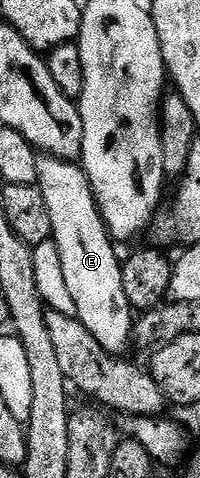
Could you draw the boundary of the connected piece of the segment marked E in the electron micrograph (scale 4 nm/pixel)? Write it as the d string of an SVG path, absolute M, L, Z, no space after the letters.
M44 155L38 158L38 177L42 197L46 197L46 209L50 213L52 226L51 242L60 249L62 257L62 277L66 277L66 285L70 289L70 297L74 297L76 306L75 318L94 333L94 341L102 345L102 349L110 355L119 356L127 349L128 343L134 339L134 312L132 306L126 301L126 289L122 289L122 259L116 256L117 244L108 234L108 226L100 216L100 207L96 198L92 196L92 186L88 180L83 166L79 162L66 159L55 159L53 155Z

